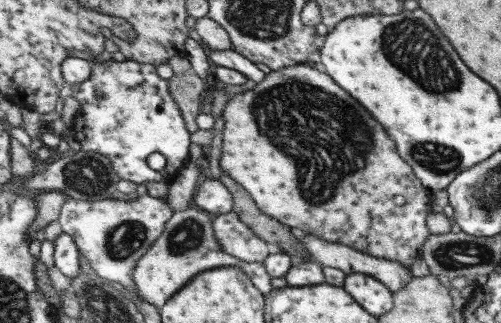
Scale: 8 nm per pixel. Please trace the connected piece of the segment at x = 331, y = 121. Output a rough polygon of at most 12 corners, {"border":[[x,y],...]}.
{"border":[[318,64],[222,111],[264,213],[410,268],[432,191]]}

